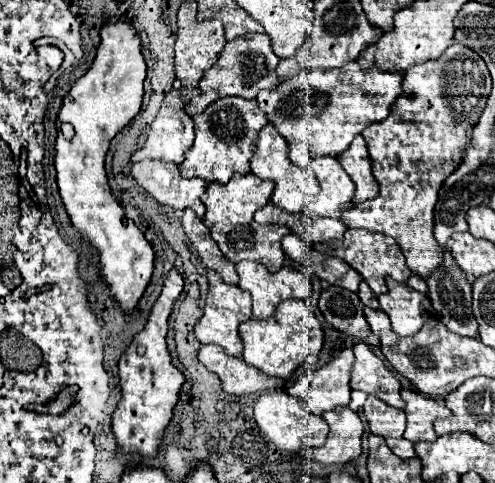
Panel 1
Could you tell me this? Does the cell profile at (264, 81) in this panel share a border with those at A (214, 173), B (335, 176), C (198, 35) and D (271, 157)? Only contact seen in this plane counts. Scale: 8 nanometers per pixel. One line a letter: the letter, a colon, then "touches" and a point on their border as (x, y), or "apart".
A: touches (224, 97)
B: apart
C: touches (212, 65)
D: apart

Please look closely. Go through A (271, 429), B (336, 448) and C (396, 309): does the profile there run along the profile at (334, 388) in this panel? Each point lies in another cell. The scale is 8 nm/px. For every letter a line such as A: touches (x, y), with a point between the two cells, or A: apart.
A: touches (303, 404)
B: touches (334, 409)
C: apart

